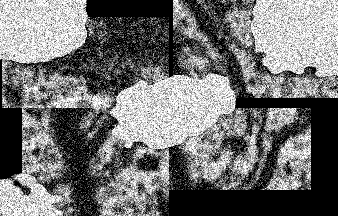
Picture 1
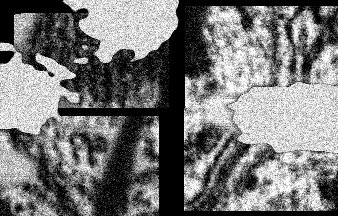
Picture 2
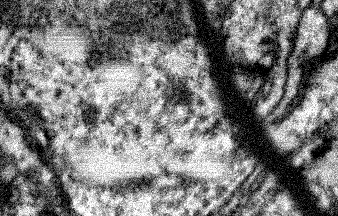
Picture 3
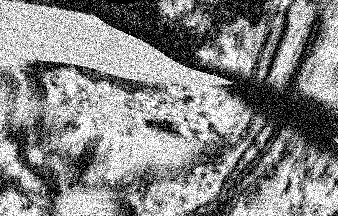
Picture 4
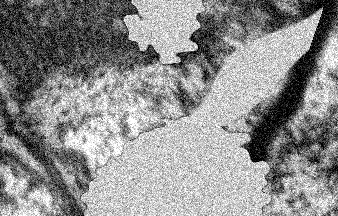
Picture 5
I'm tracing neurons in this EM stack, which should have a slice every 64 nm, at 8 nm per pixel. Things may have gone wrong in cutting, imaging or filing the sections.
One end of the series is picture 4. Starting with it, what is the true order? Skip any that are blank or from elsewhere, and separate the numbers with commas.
4, 5, 2, 1, 3

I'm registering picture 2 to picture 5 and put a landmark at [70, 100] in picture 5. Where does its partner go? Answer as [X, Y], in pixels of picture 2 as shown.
[83, 121]

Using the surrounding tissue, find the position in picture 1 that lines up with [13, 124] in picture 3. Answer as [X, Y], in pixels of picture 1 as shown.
[183, 14]

